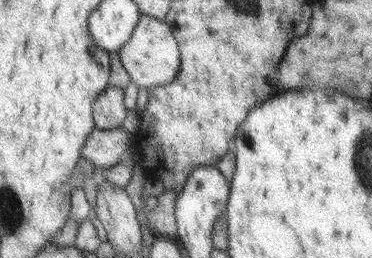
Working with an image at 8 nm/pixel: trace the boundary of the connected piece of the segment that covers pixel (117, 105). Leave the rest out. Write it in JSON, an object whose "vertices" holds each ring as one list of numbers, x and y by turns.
{"vertices":[[114,86,98,97,94,105,95,129,108,131,122,127,127,113,123,97,124,89]]}

